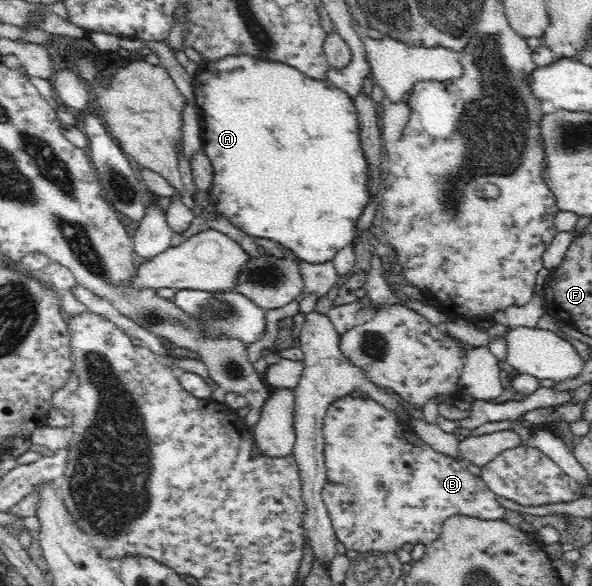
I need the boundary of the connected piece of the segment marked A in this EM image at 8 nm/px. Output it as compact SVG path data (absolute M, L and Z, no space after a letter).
M244 54L226 56L214 63L208 61L206 64L198 65L198 69L194 69L193 81L190 81L190 93L194 93L194 105L198 109L198 115L201 115L203 149L213 165L214 183L210 189L210 199L206 201L208 204L205 205L213 219L223 217L252 237L278 241L287 247L289 253L293 252L297 257L312 264L332 261L338 251L350 246L356 237L354 235L356 219L362 215L362 209L370 199L368 163L361 144L361 125L353 101L354 96L336 87L327 79L315 80L290 65L262 61L256 56Z

